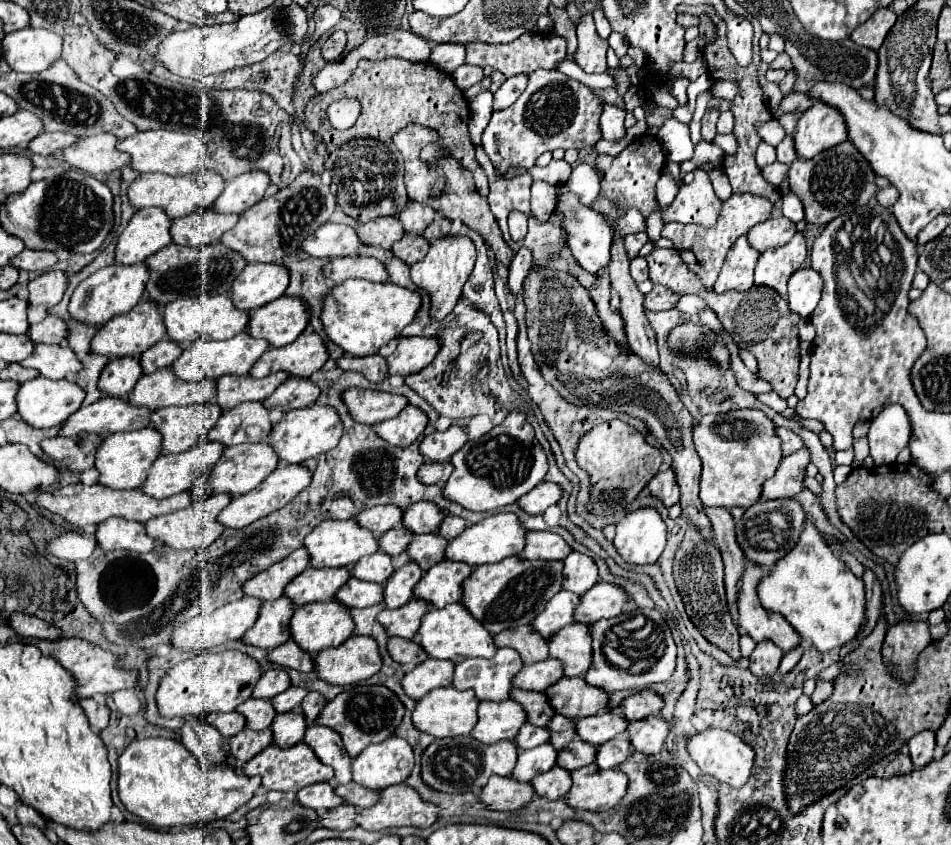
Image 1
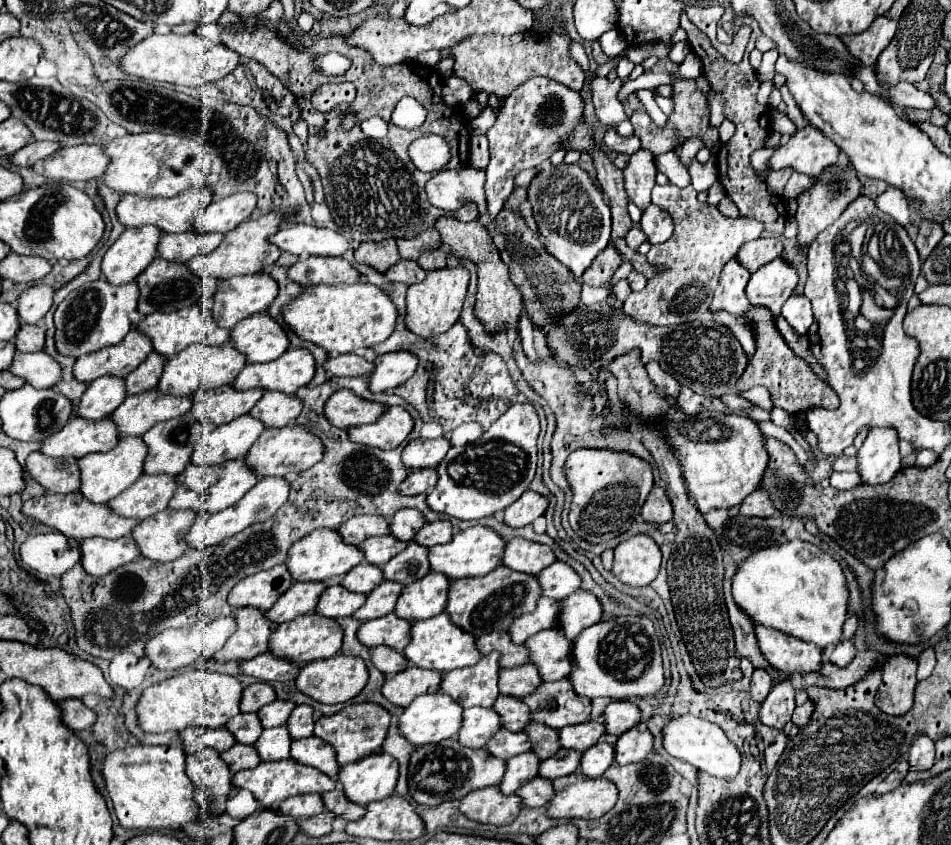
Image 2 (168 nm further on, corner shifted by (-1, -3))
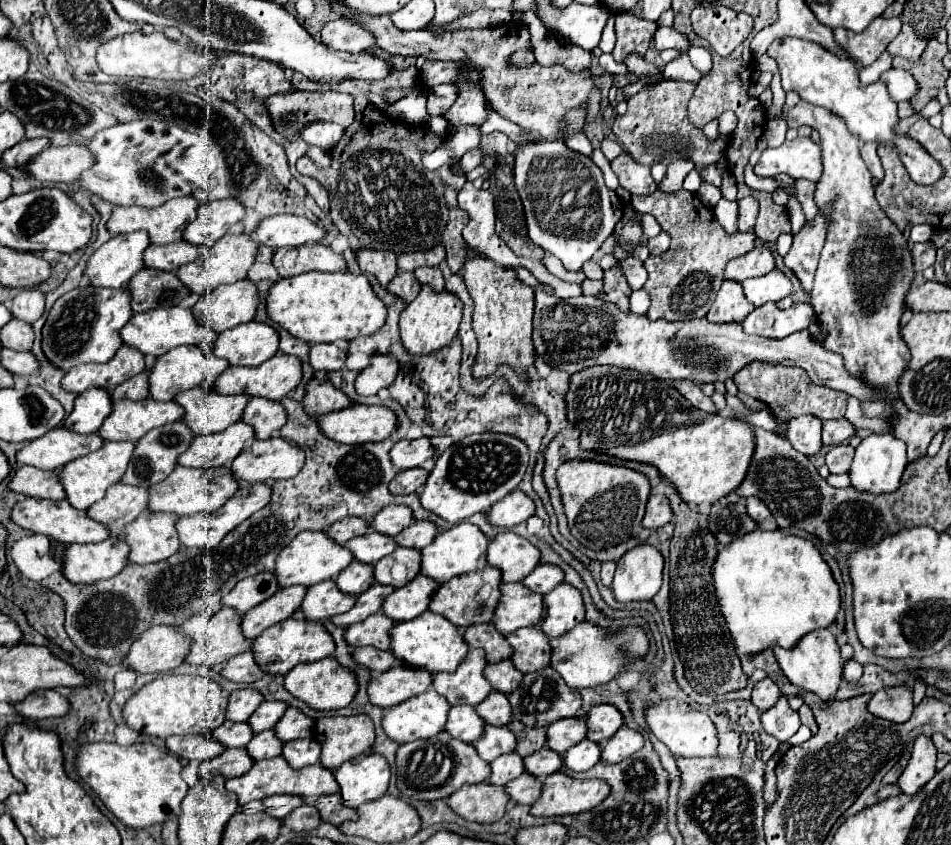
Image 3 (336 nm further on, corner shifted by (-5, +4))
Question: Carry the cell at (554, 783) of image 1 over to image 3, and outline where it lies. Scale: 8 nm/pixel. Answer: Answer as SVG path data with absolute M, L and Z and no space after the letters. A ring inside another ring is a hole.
M523 773L521 777L509 781L505 785L505 791L509 791L509 797L519 805L533 805L541 797L541 787L543 787L541 781L537 781L529 773Z

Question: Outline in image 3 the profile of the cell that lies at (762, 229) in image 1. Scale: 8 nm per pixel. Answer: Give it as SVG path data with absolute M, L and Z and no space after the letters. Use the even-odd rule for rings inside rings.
M765 245L755 247L753 251L739 255L737 259L731 259L725 269L725 279L745 281L749 277L759 277L775 269L775 257L773 251Z

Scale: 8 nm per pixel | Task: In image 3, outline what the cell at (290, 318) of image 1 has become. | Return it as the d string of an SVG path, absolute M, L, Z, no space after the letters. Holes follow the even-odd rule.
M259 321L243 323L241 327L233 327L223 331L213 345L213 353L217 357L229 359L231 365L261 365L269 357L279 351L279 333Z

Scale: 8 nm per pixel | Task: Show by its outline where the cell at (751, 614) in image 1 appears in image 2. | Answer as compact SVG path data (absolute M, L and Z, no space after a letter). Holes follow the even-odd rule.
M757 626L755 634L763 656L775 670L785 672L791 678L821 670L823 650L819 646L789 638L787 634L777 634L777 630L765 630L763 626Z

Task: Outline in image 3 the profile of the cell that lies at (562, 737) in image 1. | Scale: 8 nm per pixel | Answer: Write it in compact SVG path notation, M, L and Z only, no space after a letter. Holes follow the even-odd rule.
M513 719L509 723L509 729L517 735L517 753L521 757L525 755L531 755L535 751L541 751L543 747L547 747L545 743L545 729L539 729L539 727L525 727L521 721Z

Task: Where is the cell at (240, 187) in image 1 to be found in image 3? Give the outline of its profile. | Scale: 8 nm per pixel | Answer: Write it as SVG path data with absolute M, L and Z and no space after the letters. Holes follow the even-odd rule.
M217 199L197 207L197 219L187 225L183 239L197 245L213 245L231 225L241 221L245 207L235 199Z

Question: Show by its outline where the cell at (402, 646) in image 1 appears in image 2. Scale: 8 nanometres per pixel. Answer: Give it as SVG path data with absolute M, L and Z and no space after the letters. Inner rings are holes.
M377 646L371 650L371 662L375 664L375 668L387 676L397 674L401 670L407 668L407 662L403 658L401 652L395 650L385 650L385 646Z

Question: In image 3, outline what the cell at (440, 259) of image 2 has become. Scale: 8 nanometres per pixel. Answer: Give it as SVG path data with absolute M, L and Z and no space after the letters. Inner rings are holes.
M419 267L415 271L415 277L421 285L431 285L435 291L443 289L443 273L441 267Z

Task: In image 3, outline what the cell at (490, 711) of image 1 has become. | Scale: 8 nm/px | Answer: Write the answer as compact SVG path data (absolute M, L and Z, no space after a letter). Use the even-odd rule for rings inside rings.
M457 705L457 707L451 707L451 711L449 711L449 721L445 725L445 731L451 733L455 739L473 743L483 735L485 719L481 719L477 715L475 707Z

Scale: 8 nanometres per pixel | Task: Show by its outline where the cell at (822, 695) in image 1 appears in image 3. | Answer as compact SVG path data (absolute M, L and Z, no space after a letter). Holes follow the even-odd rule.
M805 703L801 705L799 717L801 717L801 723L811 729L811 733L817 733L817 723L815 723L815 717L813 717L813 711L809 709L809 705L805 705Z

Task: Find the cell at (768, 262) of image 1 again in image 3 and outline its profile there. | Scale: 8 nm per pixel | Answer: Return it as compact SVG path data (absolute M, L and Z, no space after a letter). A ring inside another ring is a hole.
M773 269L757 279L745 279L743 289L747 301L751 301L755 307L761 307L767 301L781 301L787 297L791 293L791 279L783 271Z

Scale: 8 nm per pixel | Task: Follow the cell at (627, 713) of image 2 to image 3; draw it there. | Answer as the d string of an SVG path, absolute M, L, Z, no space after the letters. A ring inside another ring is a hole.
M595 705L589 711L587 719L587 739L605 743L605 739L611 739L611 735L623 725L623 713L615 705Z

